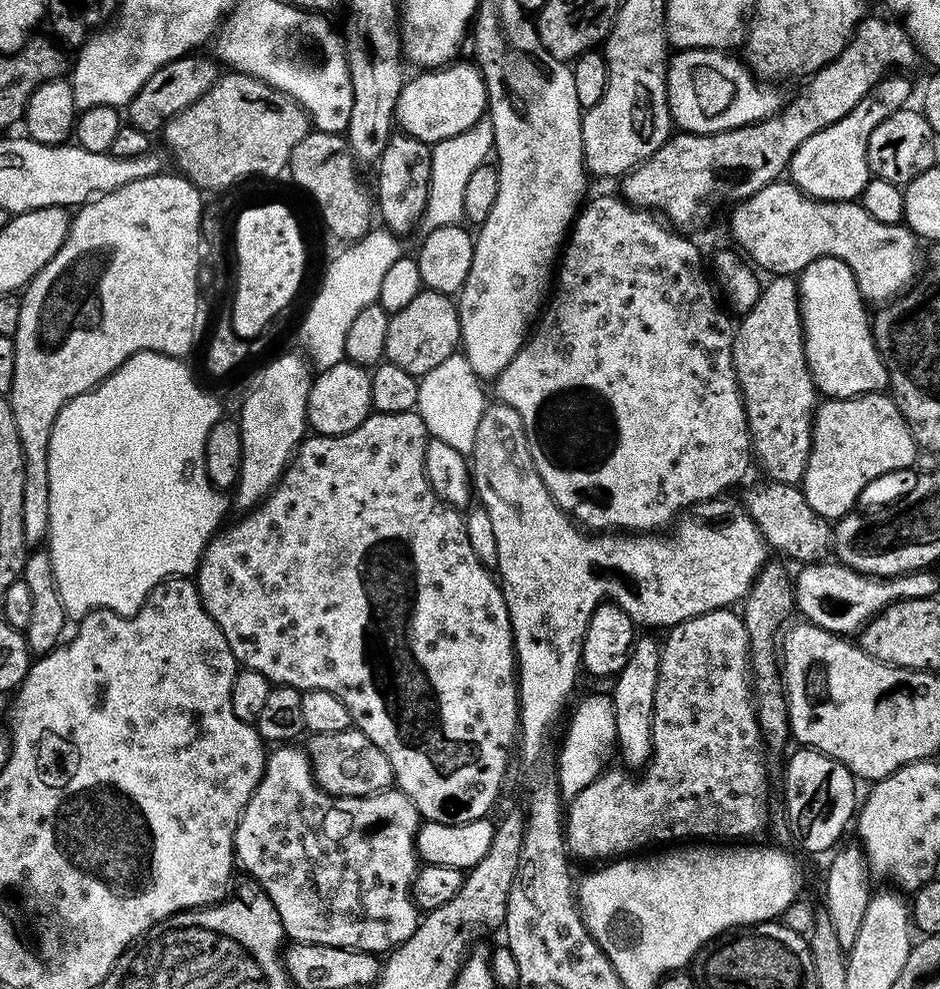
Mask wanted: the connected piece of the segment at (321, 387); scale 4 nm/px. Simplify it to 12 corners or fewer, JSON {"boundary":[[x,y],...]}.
{"boundary":[[347,358],[315,373],[308,428],[350,434],[374,409],[371,371]]}

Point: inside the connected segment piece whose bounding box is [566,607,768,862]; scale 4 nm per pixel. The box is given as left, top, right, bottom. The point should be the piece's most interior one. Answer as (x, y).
(706, 777)

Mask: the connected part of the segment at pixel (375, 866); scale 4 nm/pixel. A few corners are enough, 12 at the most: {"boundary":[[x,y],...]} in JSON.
{"boundary":[[267,753],[234,856],[284,935],[387,954],[418,932],[422,817]]}

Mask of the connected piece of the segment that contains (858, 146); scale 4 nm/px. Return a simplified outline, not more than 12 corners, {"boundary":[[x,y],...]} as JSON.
{"boundary":[[885,75],[838,122],[810,134],[786,172],[816,200],[855,201],[874,126],[909,103]]}

